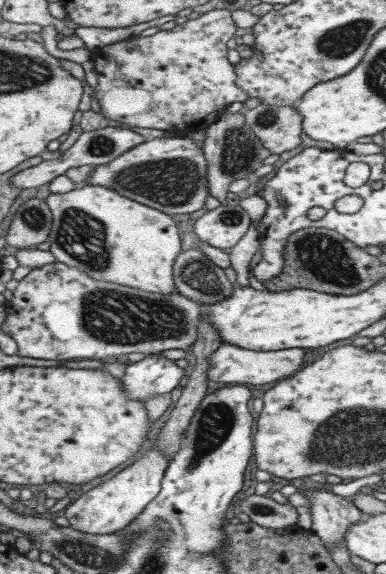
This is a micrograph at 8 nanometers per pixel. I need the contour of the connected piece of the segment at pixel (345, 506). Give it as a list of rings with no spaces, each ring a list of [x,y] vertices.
[[[317,489],[317,491],[307,491],[305,496],[311,500],[312,528],[327,551],[335,543],[344,545],[345,535],[348,528],[366,518],[366,513],[359,510],[353,502],[343,499],[342,496],[327,489]]]

